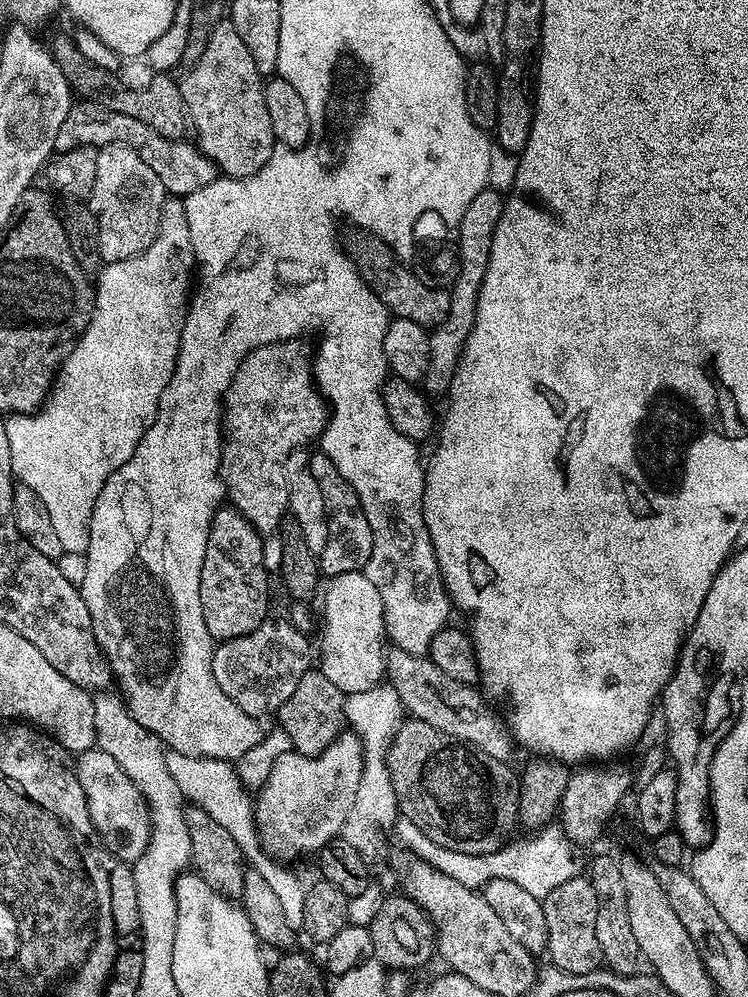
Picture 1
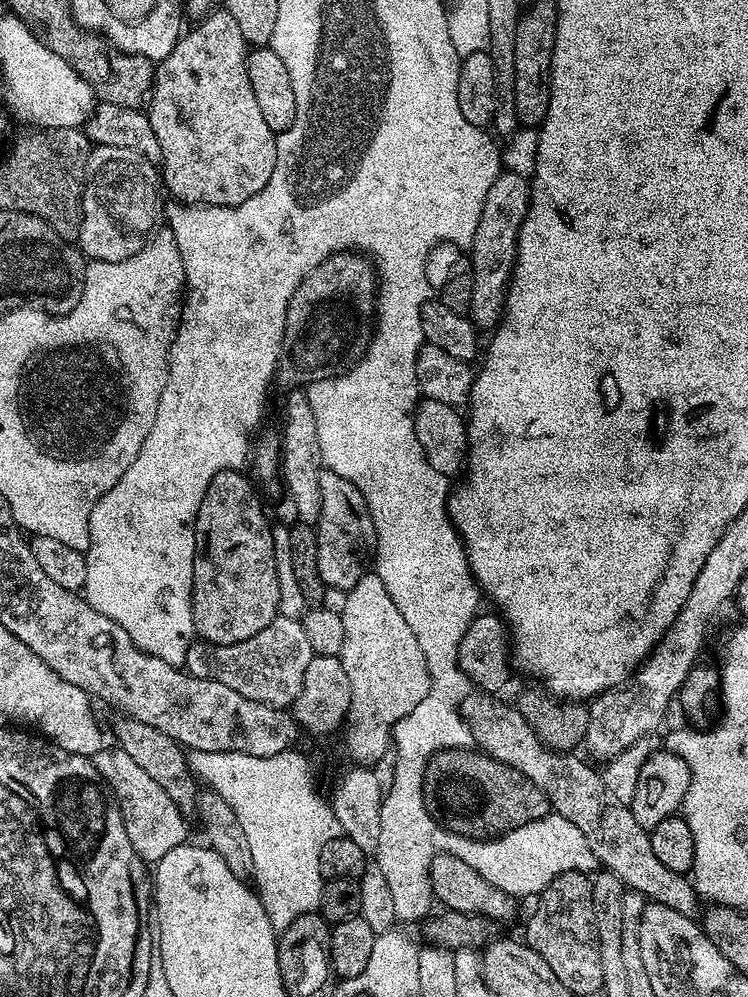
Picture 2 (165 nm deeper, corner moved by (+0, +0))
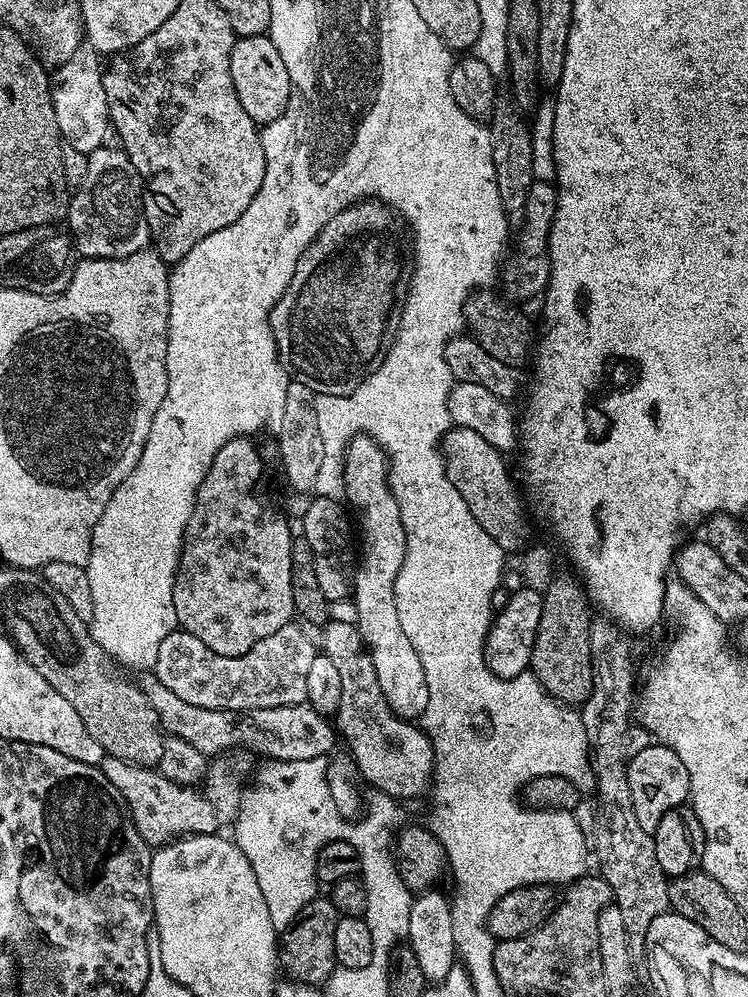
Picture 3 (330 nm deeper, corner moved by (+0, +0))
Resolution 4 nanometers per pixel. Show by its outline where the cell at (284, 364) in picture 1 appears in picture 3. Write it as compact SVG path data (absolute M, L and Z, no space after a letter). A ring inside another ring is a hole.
M364 202L359 206L353 206L334 214L330 222L314 238L314 247L308 256L305 256L304 263L300 263L299 275L296 275L295 284L292 284L291 292L283 295L282 299L272 308L270 314L270 325L273 332L274 342L278 342L280 353L285 359L290 358L287 363L287 371L291 379L310 386L310 390L317 394L326 396L349 396L364 381L364 377L370 372L376 371L382 357L386 352L386 339L384 335L388 332L388 315L392 312L392 304L399 305L402 300L402 293L406 288L406 264L404 268L404 232L397 213L387 206L381 206L376 202Z

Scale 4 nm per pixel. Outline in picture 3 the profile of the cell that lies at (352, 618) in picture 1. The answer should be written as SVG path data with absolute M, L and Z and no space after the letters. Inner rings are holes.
M363 434L352 437L347 441L344 450L344 471L342 473L342 485L344 484L344 492L348 495L347 503L353 504L356 507L356 512L360 515L360 528L364 531L364 552L362 548L362 559L359 561L356 569L356 586L354 589L354 599L358 608L358 620L356 626L360 630L361 638L364 639L364 646L367 648L369 655L373 660L374 671L378 676L378 683L381 687L384 699L393 709L397 716L401 719L411 722L416 722L423 717L426 710L426 702L428 701L428 687L426 686L426 678L422 670L422 662L418 658L418 654L414 650L414 646L410 646L410 638L406 638L406 634L402 630L402 622L398 622L398 606L396 605L396 579L398 572L402 570L404 559L406 558L406 530L402 526L402 518L400 517L400 507L392 493L392 485L390 483L390 465L387 456L384 455L384 449L380 447L380 443L374 439L373 436L365 436Z

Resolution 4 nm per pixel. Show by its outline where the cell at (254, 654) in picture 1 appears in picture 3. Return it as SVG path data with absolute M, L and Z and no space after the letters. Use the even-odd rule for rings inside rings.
M295 623L282 626L282 630L270 634L270 638L262 638L258 646L246 650L241 656L214 654L214 650L194 638L194 634L177 630L166 634L158 646L154 679L190 706L250 714L254 710L305 703L308 698L306 674L310 674L310 665L317 654L318 649L310 644Z

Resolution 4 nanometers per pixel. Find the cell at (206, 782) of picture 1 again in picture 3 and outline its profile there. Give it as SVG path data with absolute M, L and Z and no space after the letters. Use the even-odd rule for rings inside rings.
M325 757L318 759L299 759L296 762L286 762L285 760L269 763L268 768L262 772L257 771L254 776L256 785L249 787L245 791L241 802L240 810L234 821L236 827L236 836L234 835L234 843L242 850L242 854L246 854L246 858L250 862L250 866L254 870L254 874L258 878L258 886L262 889L262 898L266 898L266 910L270 910L270 922L274 922L277 930L289 928L294 922L294 918L298 918L298 914L314 899L317 899L318 881L316 879L316 859L318 858L318 850L322 850L322 846L326 846L335 840L342 840L352 835L353 825L338 812L338 807L334 806L334 800L331 798L330 786L328 785L328 769L329 761Z

